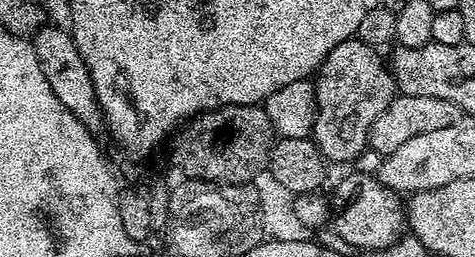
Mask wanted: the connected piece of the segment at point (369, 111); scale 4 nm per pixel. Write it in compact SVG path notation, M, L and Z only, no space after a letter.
M353 37L330 49L319 65L314 76L316 120L310 138L329 164L348 163L366 151L370 125L398 94L389 64L380 55L377 48Z

